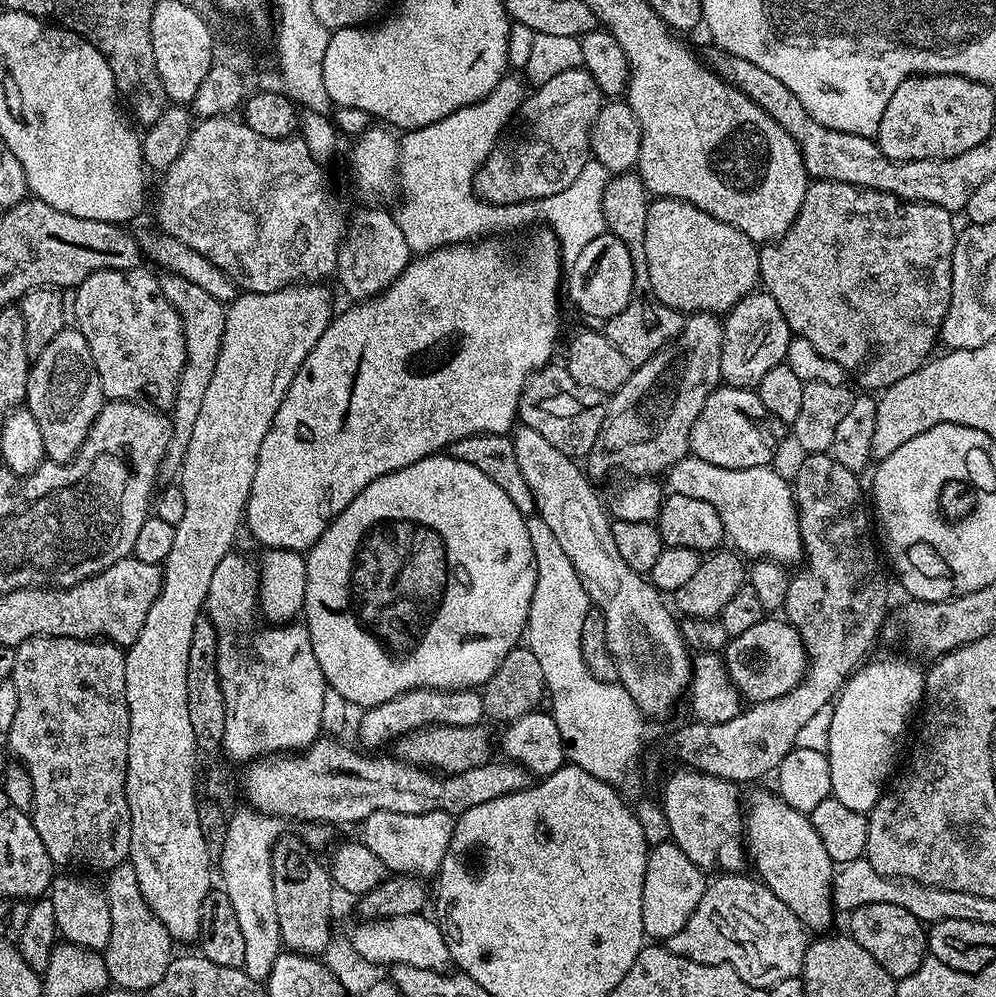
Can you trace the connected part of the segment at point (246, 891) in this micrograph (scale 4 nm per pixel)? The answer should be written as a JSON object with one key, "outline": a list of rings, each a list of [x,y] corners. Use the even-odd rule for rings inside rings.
{"outline":[[[244,806],[241,812],[231,813],[227,817],[225,846],[218,861],[218,880],[222,883],[222,891],[230,898],[230,906],[234,906],[234,914],[238,914],[238,926],[242,930],[242,938],[246,942],[246,958],[243,970],[247,976],[267,981],[274,962],[280,957],[282,945],[278,930],[278,910],[274,910],[274,878],[272,877],[272,848],[282,835],[281,817],[268,816]]]}

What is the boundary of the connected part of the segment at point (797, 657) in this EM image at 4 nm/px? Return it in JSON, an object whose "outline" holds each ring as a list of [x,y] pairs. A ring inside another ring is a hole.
{"outline":[[[765,618],[758,622],[758,626],[750,626],[750,630],[745,630],[742,635],[731,637],[724,647],[722,659],[732,685],[748,702],[782,698],[782,694],[794,690],[794,686],[802,682],[808,670],[804,639],[784,618]]]}

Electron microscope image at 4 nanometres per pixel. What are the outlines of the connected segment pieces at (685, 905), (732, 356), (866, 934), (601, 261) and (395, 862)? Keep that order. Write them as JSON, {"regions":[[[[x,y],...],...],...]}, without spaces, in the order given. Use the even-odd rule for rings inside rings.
{"regions":[[[[671,842],[655,845],[649,851],[646,862],[646,878],[642,882],[642,926],[644,935],[652,942],[666,942],[686,922],[690,922],[690,914],[702,902],[702,894],[706,887],[705,869],[699,868],[680,847]]],[[[754,290],[726,313],[722,323],[724,341],[720,359],[721,381],[730,388],[755,389],[768,371],[784,363],[786,350],[793,338],[786,318],[782,318],[782,310],[778,310],[778,302],[774,302],[771,294]]],[[[874,902],[870,906],[862,906],[854,910],[848,917],[847,931],[854,942],[862,946],[862,950],[867,950],[882,966],[891,974],[892,979],[897,981],[914,974],[918,966],[922,966],[924,957],[929,955],[928,933],[926,925],[910,910],[902,910],[902,906],[894,906],[886,902]]],[[[605,234],[594,238],[578,254],[576,260],[571,261],[572,277],[567,277],[566,292],[572,295],[572,300],[576,303],[576,308],[580,312],[585,312],[588,316],[593,316],[597,322],[603,322],[626,310],[626,306],[632,301],[634,289],[637,287],[636,271],[630,258],[630,250],[626,250],[617,236]]],[[[379,812],[362,821],[363,843],[374,852],[392,874],[411,874],[432,878],[442,866],[442,858],[452,847],[454,818],[448,812],[430,814],[394,814]],[[429,876],[429,877],[428,877]]]]}

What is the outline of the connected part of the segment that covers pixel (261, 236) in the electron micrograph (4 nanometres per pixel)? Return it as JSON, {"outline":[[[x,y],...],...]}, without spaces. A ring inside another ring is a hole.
{"outline":[[[231,115],[200,120],[193,127],[191,135],[188,136],[182,154],[178,154],[174,163],[163,169],[161,176],[164,177],[160,180],[161,222],[159,221],[159,223],[167,236],[178,238],[178,242],[186,242],[186,246],[190,246],[190,250],[198,250],[198,254],[202,254],[202,258],[208,258],[214,266],[222,269],[235,282],[237,289],[244,292],[273,292],[279,288],[286,288],[289,284],[327,281],[327,276],[331,277],[335,273],[346,224],[343,219],[340,221],[340,212],[336,209],[335,202],[328,200],[328,192],[324,189],[324,172],[320,168],[323,168],[321,161],[313,158],[302,138],[286,140],[266,138],[262,134],[257,134],[255,130],[250,130],[250,126],[245,124],[243,119],[233,118]]]}

